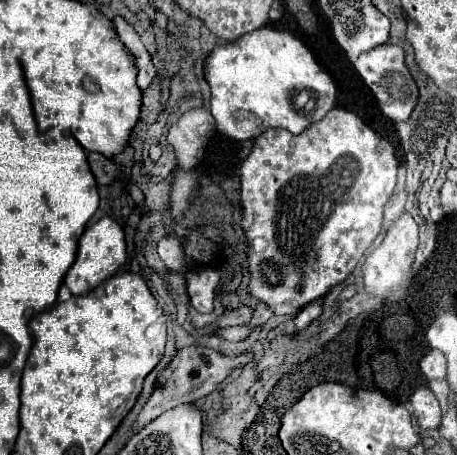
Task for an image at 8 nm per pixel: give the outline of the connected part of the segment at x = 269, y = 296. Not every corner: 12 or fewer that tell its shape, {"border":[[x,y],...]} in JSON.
{"border":[[332,108],[242,164],[250,298],[290,316],[354,270],[394,146]]}

